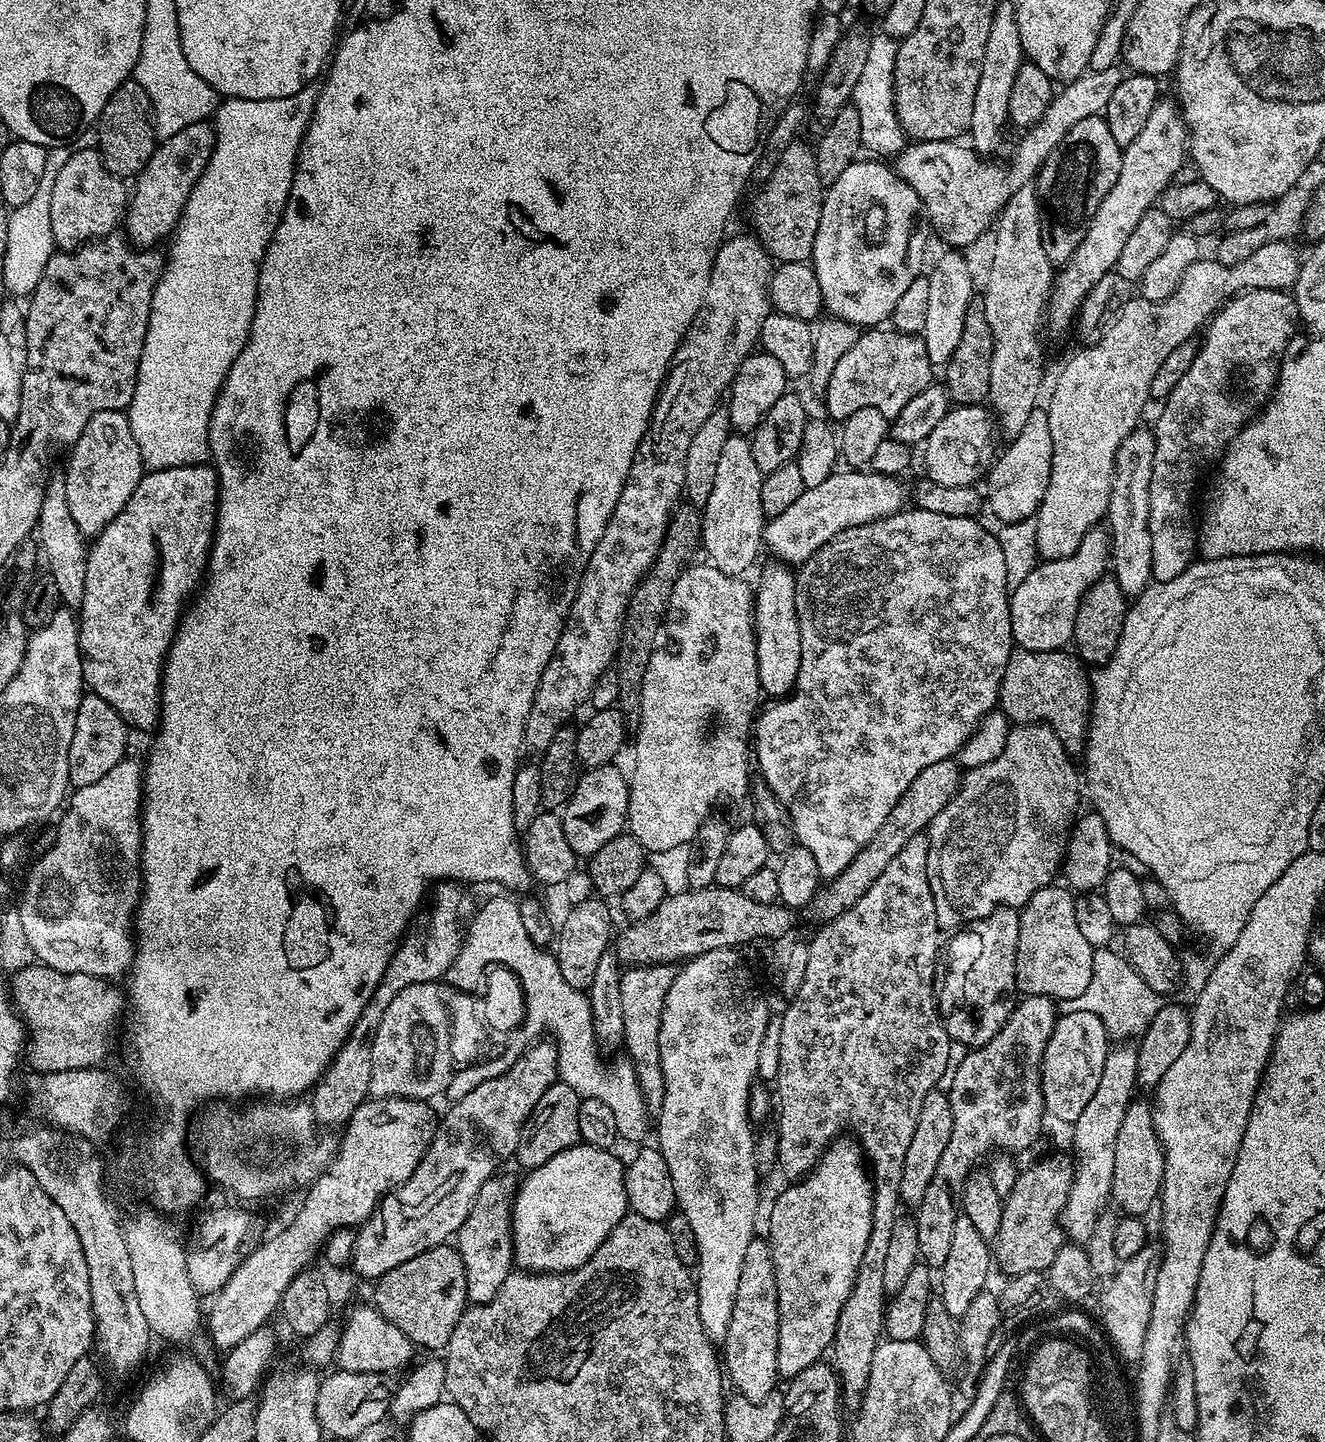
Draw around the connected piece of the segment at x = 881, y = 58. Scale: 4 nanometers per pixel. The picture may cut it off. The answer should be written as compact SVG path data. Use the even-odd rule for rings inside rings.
M883 34L872 36L870 42L870 54L866 58L866 70L864 79L859 88L854 90L852 100L861 116L861 138L863 147L869 148L869 153L880 158L895 157L903 151L906 145L906 137L902 126L898 122L896 113L896 95L894 94L894 62L898 44L895 40L889 40ZM877 152L877 153L876 153Z

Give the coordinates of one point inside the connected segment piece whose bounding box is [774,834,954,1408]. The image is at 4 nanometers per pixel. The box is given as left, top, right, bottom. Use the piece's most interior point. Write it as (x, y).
(861, 1044)

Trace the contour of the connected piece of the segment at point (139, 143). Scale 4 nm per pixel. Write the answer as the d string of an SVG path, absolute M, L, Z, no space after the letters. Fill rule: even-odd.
M129 78L111 95L106 106L103 108L103 114L96 126L98 130L98 142L96 142L97 151L103 158L103 164L106 170L110 170L112 174L123 180L130 180L138 176L146 166L146 162L152 157L153 150L158 143L156 135L155 116L153 114L153 106L150 102L150 96L146 90L135 78Z

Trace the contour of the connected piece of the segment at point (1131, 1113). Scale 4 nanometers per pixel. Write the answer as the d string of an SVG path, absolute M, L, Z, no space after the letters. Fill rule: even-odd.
M1140 1100L1132 1101L1123 1115L1121 1129L1118 1130L1117 1141L1114 1146L1113 1181L1111 1182L1112 1200L1114 1204L1122 1206L1121 1211L1131 1216L1143 1217L1152 1207L1155 1207L1160 1195L1161 1182L1164 1181L1164 1149L1157 1136L1153 1124L1151 1105Z

